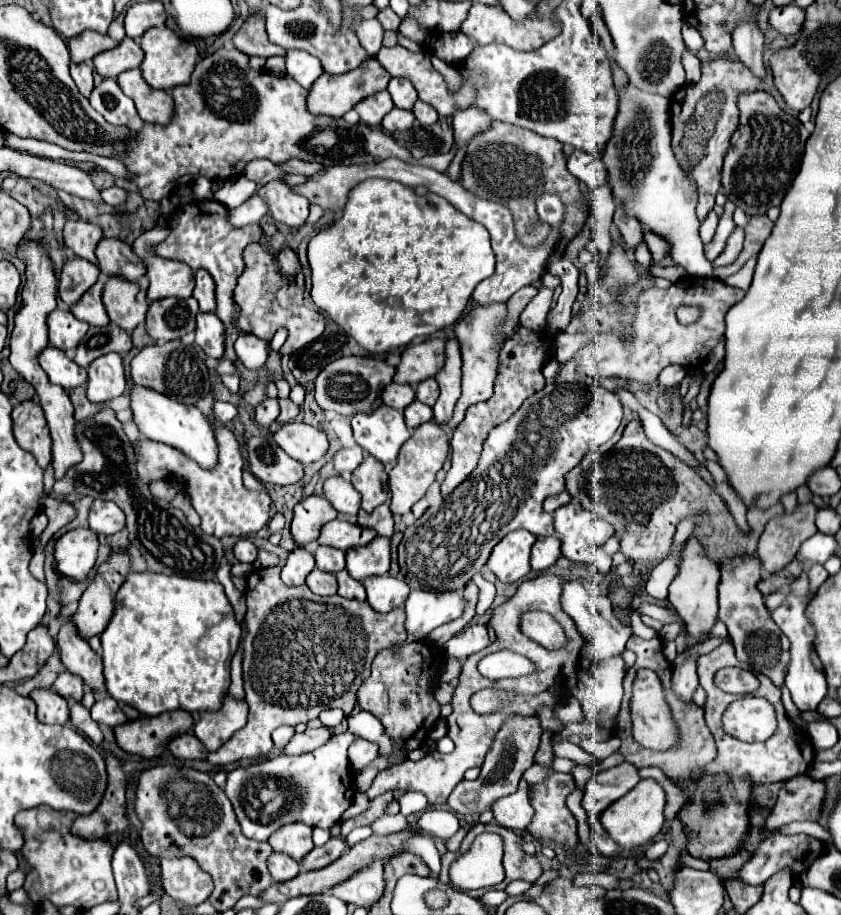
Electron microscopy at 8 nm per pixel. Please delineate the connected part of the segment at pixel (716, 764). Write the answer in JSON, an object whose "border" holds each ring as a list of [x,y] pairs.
{"border":[[[722,643],[718,649],[714,649],[708,655],[702,655],[698,659],[700,685],[708,693],[708,699],[706,699],[706,705],[704,705],[706,725],[708,725],[708,729],[710,729],[710,733],[716,741],[716,747],[718,747],[716,759],[712,763],[708,763],[706,769],[702,769],[702,775],[706,775],[708,783],[712,783],[712,785],[692,785],[690,779],[672,781],[676,787],[680,787],[688,793],[688,801],[678,811],[678,817],[684,823],[684,833],[686,833],[686,839],[688,839],[686,841],[688,851],[690,851],[690,855],[704,859],[704,861],[732,857],[736,851],[742,849],[742,843],[744,843],[744,839],[750,831],[748,803],[750,803],[750,793],[752,793],[754,785],[782,783],[782,781],[788,781],[790,777],[802,775],[802,773],[808,771],[808,767],[814,759],[814,747],[812,747],[810,737],[792,729],[792,725],[788,723],[788,719],[784,715],[780,689],[768,677],[764,677],[762,673],[756,673],[758,681],[760,681],[758,697],[764,697],[774,705],[776,717],[778,717],[778,731],[774,731],[774,735],[766,743],[740,743],[740,741],[726,737],[726,733],[722,733],[720,717],[722,717],[724,709],[728,707],[728,703],[732,703],[738,697],[720,691],[714,685],[714,673],[718,669],[728,667],[731,664],[737,667],[742,665],[734,655],[732,643]]]}

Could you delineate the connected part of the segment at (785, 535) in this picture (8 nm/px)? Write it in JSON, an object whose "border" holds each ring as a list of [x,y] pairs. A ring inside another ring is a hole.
{"border":[[[812,503],[798,505],[796,513],[780,515],[766,523],[758,543],[758,557],[768,573],[784,569],[796,557],[800,545],[818,531],[814,525],[816,511]]]}

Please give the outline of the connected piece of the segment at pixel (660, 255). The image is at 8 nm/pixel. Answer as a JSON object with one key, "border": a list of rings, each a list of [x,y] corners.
{"border":[[[644,233],[644,241],[646,241],[648,249],[652,251],[654,261],[660,261],[660,259],[664,259],[668,255],[670,247],[666,247],[666,241],[662,241],[660,237],[654,237],[654,233]]]}

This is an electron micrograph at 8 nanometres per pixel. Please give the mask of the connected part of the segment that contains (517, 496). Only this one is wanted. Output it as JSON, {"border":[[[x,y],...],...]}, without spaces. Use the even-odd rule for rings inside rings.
{"border":[[[546,383],[546,387],[528,397],[508,421],[496,425],[488,433],[476,469],[454,489],[454,493],[450,493],[450,497],[444,499],[440,511],[430,519],[426,515],[416,519],[416,523],[404,531],[404,539],[398,547],[398,565],[404,581],[412,589],[434,589],[438,593],[460,591],[486,565],[492,547],[496,547],[510,531],[526,529],[534,535],[556,535],[552,515],[542,509],[544,499],[566,489],[564,475],[574,469],[588,451],[602,447],[616,433],[620,421],[622,405],[616,393],[610,393],[602,387],[592,387],[590,395],[590,387],[572,383]]]}

